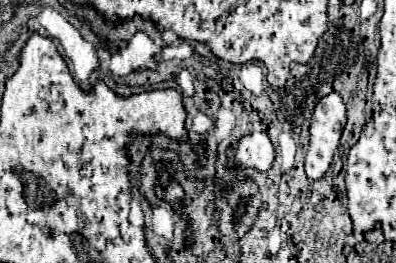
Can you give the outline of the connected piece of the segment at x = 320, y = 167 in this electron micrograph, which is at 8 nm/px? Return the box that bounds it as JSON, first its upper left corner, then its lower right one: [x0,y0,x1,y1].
[305,91,345,179]

